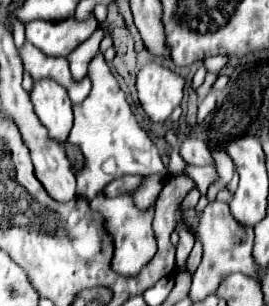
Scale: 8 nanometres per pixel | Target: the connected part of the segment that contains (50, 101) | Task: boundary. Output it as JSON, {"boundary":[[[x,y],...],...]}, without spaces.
{"boundary":[[[43,79],[35,83],[31,91],[31,101],[35,107],[35,115],[49,131],[49,137],[63,145],[71,161],[71,171],[77,177],[79,169],[83,169],[83,157],[79,157],[79,149],[75,149],[75,145],[67,141],[67,135],[73,125],[73,107],[67,97],[67,89],[63,89],[63,85],[51,79]]]}

